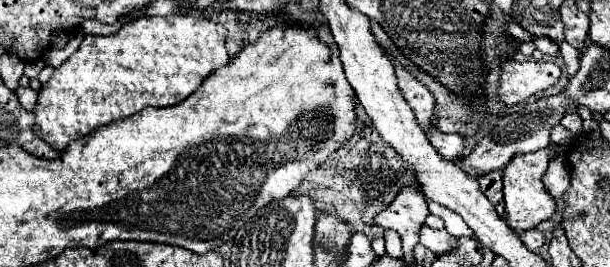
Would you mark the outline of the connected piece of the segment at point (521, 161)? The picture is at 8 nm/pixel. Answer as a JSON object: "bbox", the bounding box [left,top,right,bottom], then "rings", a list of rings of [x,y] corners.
{"bbox":[503,143,557,231],"rings":[[[553,143],[541,151],[527,153],[515,157],[505,169],[503,169],[503,199],[505,199],[505,213],[507,213],[507,225],[513,231],[527,231],[535,229],[539,223],[553,217],[557,205],[555,199],[547,193],[547,189],[541,183],[541,177],[547,171],[549,161],[553,159]]]}

